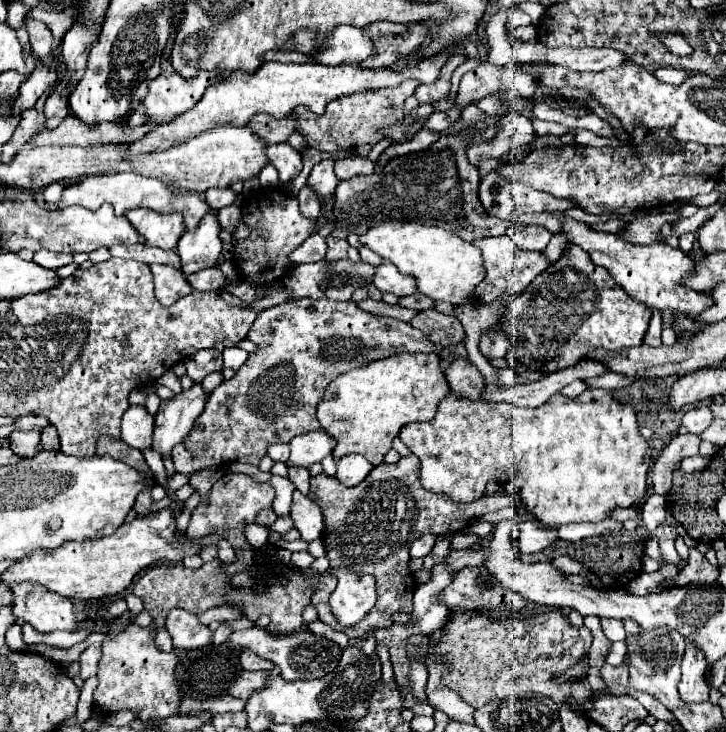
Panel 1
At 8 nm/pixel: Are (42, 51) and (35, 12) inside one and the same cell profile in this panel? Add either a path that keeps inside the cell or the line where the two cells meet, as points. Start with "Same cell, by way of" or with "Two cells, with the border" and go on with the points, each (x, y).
Two cells, with the border (26, 18), (41, 21), (50, 29), (53, 37), (53, 48), (56, 51)

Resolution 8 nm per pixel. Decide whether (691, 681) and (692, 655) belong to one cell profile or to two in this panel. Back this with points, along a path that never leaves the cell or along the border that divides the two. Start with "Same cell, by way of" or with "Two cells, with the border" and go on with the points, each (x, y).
Same cell, by way of (687, 668)

